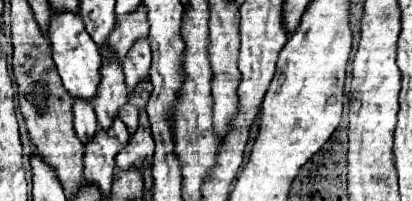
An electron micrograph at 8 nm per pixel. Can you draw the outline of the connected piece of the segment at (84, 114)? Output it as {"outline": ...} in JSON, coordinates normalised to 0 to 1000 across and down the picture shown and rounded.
{"outline":[[[180,498],[175,547],[180,547],[180,647],[194,687],[194,706],[209,716],[238,647],[238,597],[233,597],[228,537],[214,498]]]}

